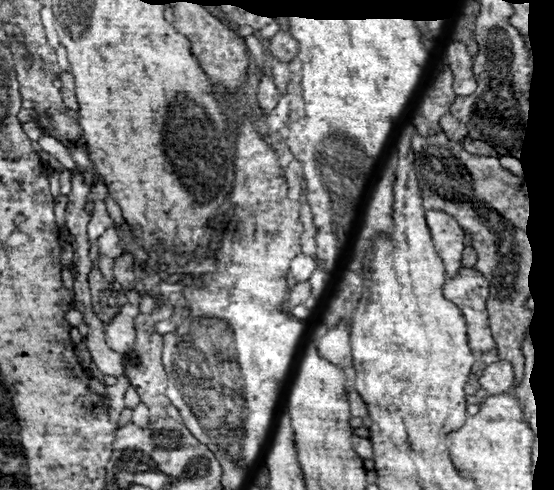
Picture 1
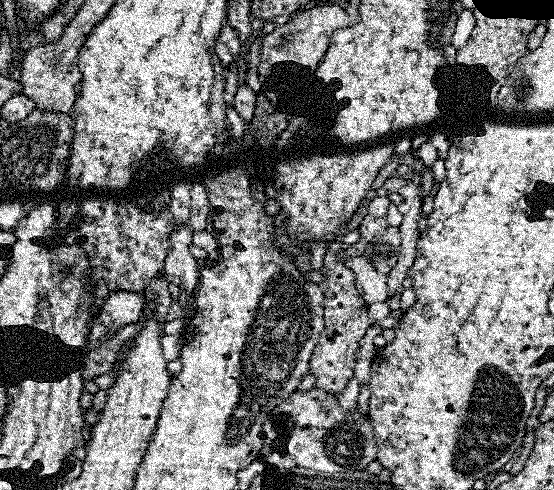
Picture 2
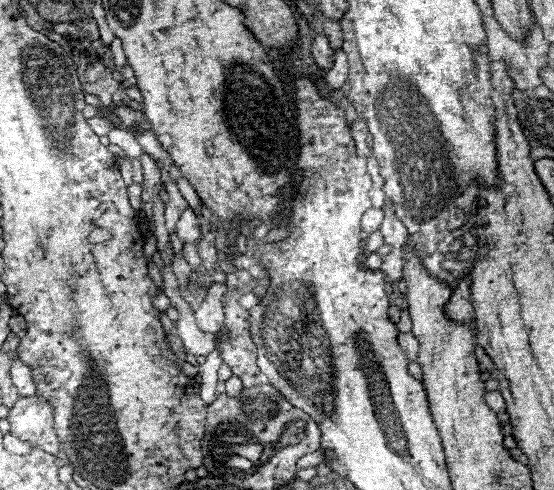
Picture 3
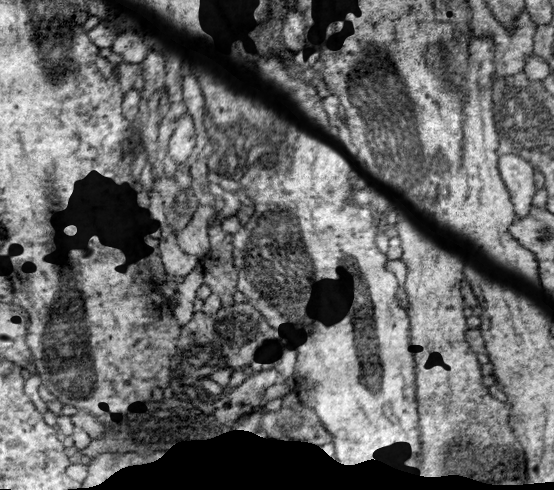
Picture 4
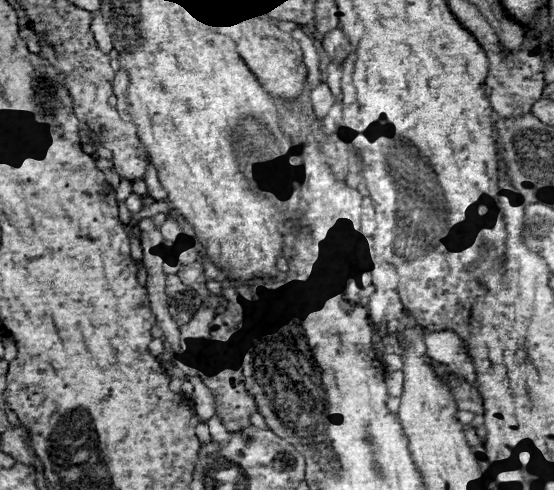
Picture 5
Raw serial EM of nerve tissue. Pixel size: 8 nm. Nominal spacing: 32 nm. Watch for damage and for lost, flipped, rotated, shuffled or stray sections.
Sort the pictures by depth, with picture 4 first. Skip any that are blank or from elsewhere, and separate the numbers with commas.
4, 3, 1, 5, 2

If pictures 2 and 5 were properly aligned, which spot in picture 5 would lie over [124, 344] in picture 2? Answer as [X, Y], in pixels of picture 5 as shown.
[442, 382]

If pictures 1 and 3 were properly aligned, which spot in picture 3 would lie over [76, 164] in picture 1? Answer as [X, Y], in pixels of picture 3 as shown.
[144, 153]

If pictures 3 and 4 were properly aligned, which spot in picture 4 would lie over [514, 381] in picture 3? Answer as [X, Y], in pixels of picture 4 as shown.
[494, 322]

